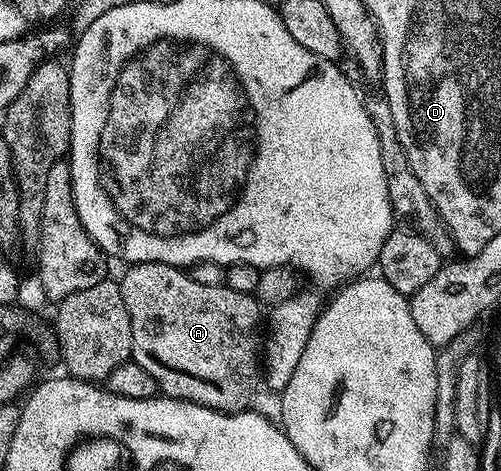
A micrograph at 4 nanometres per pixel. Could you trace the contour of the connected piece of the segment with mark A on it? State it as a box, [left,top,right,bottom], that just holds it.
[118,261,262,413]

